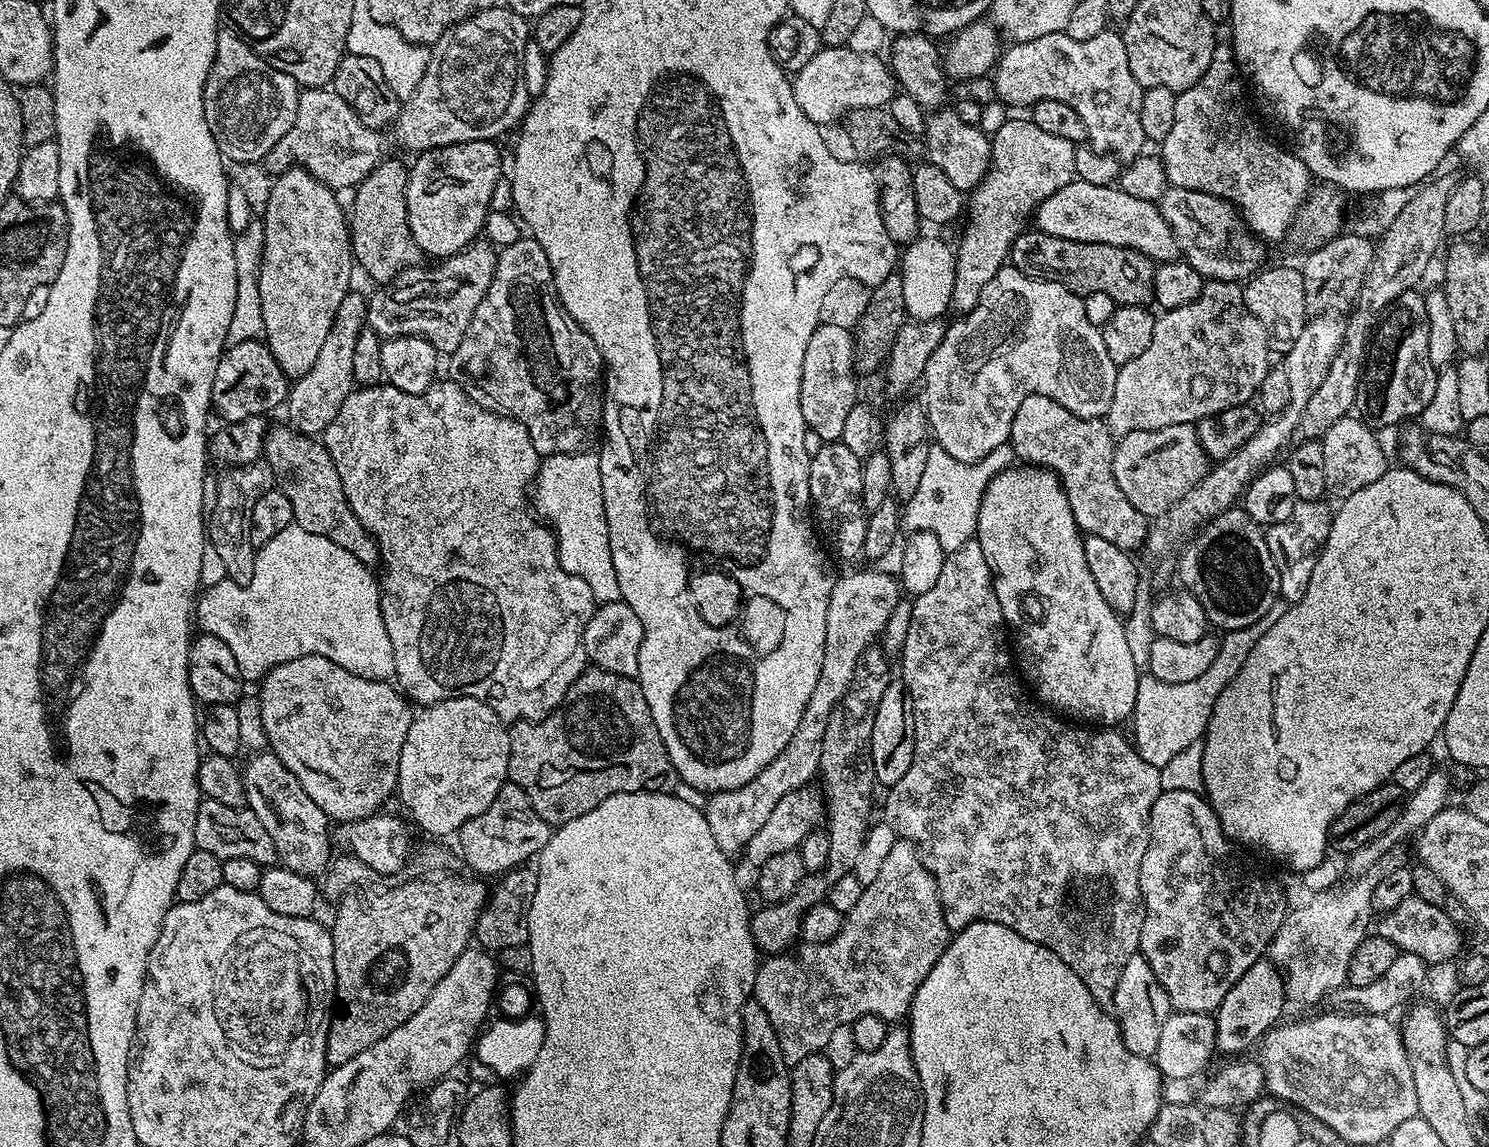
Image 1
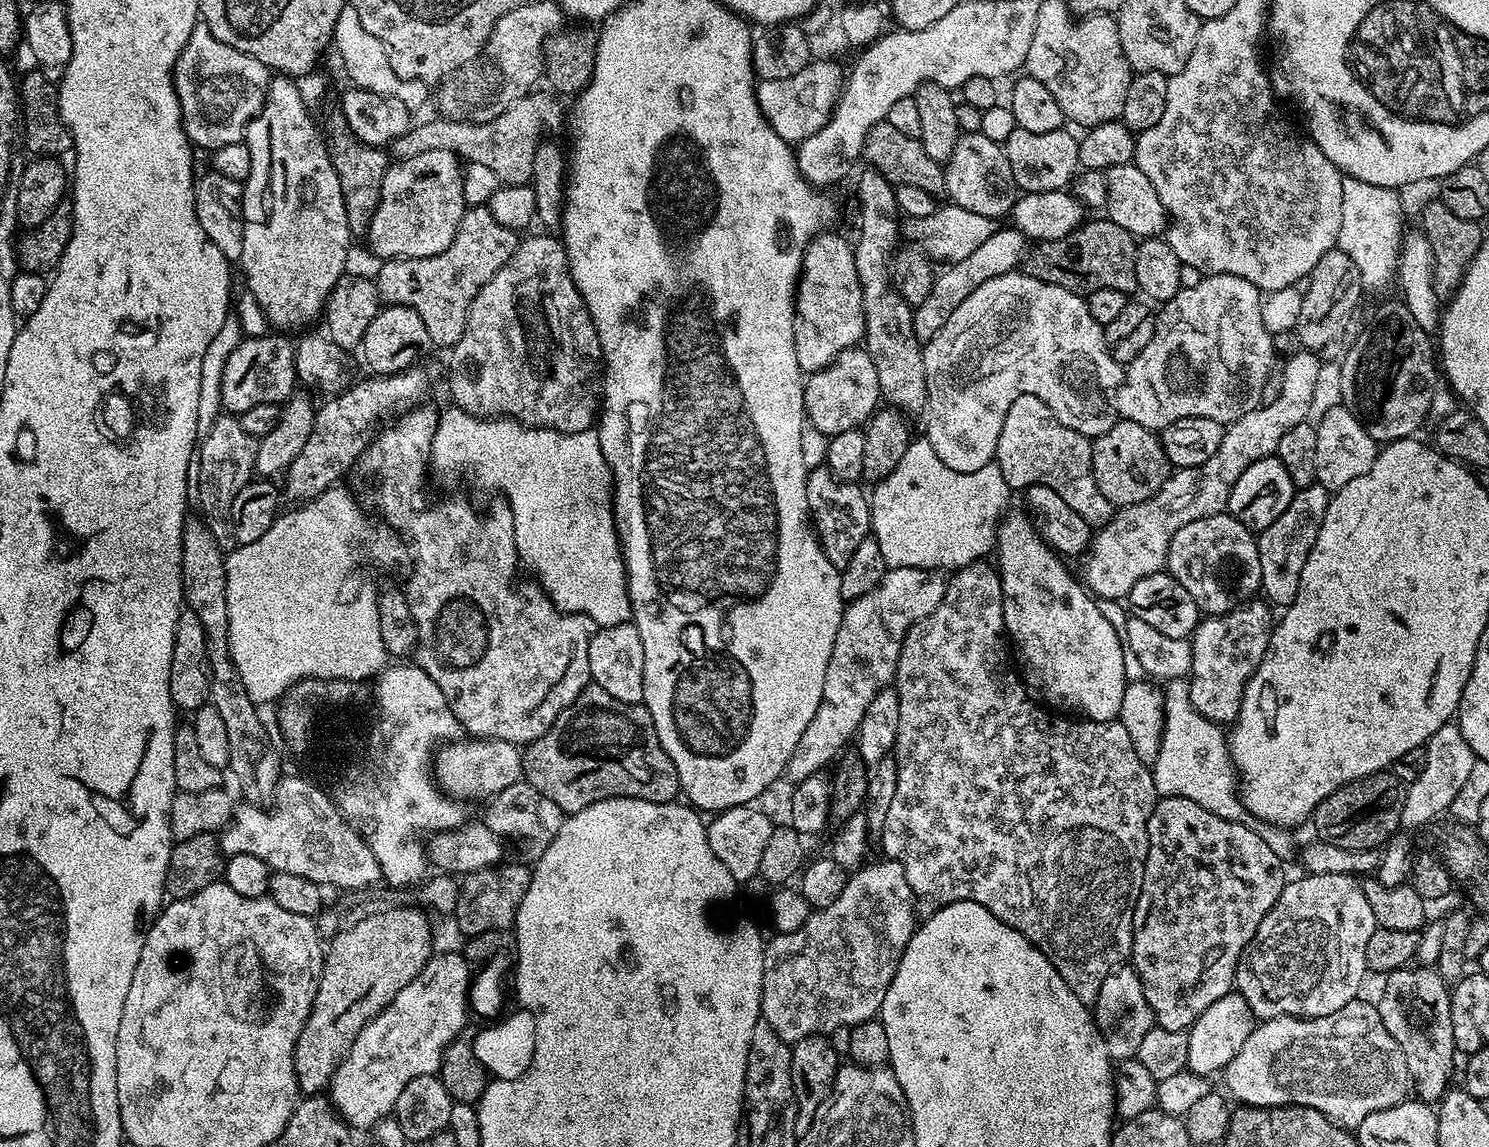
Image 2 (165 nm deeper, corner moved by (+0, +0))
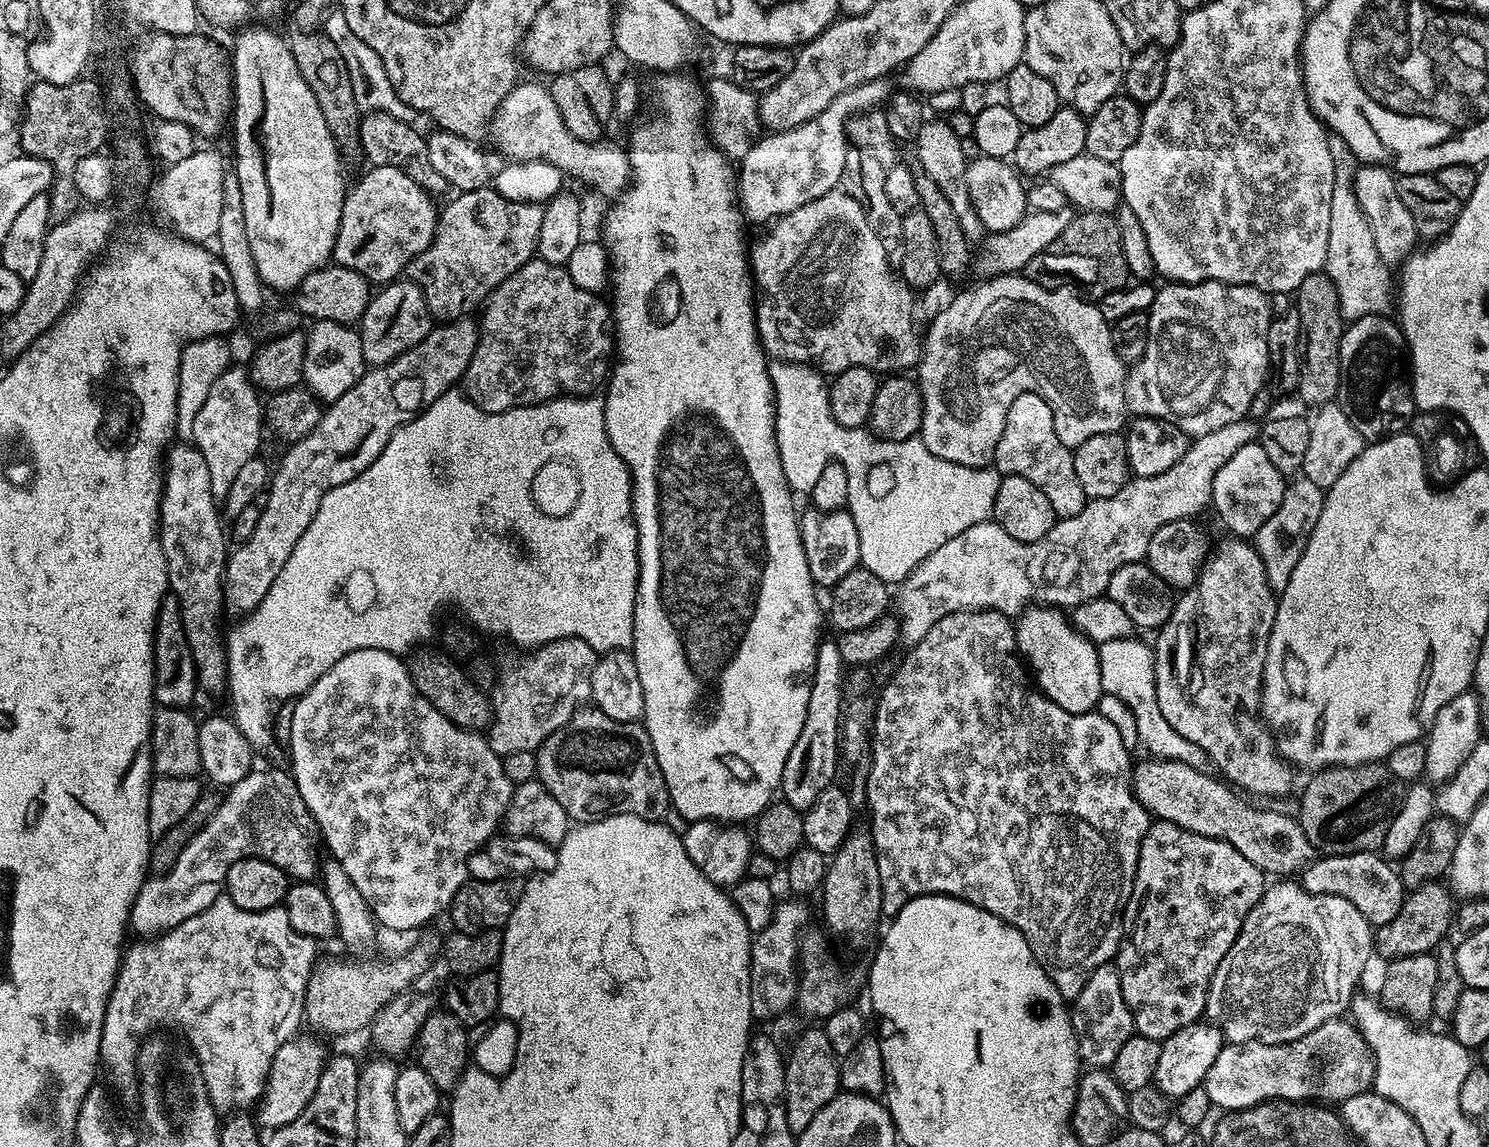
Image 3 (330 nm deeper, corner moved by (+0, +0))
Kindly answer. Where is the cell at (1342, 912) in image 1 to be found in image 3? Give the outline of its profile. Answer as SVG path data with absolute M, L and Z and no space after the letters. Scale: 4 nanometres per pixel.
M1288 878L1272 882L1265 887L1262 898L1250 910L1240 927L1234 946L1222 958L1216 978L1208 988L1209 1021L1219 1021L1220 1000L1228 1007L1228 1028L1223 1029L1229 1044L1247 1040L1265 1040L1268 1044L1285 1044L1301 1040L1322 1022L1337 1019L1349 1011L1366 958L1374 953L1374 925L1341 896L1310 894L1299 883Z

